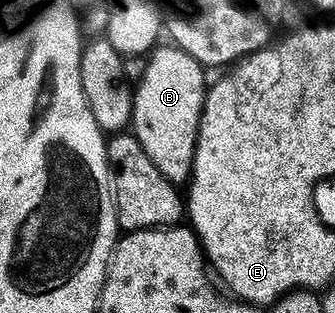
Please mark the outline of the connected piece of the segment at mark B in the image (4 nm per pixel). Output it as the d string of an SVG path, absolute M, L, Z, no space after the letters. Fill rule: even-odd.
M156 46L150 52L147 68L141 81L134 84L129 127L137 137L137 141L141 141L141 149L145 149L145 153L149 153L149 161L153 161L153 165L157 165L157 169L161 169L161 173L170 183L183 185L191 178L191 166L197 145L197 129L203 112L205 68L193 57L189 57L189 53L185 53L180 47L163 46Z

